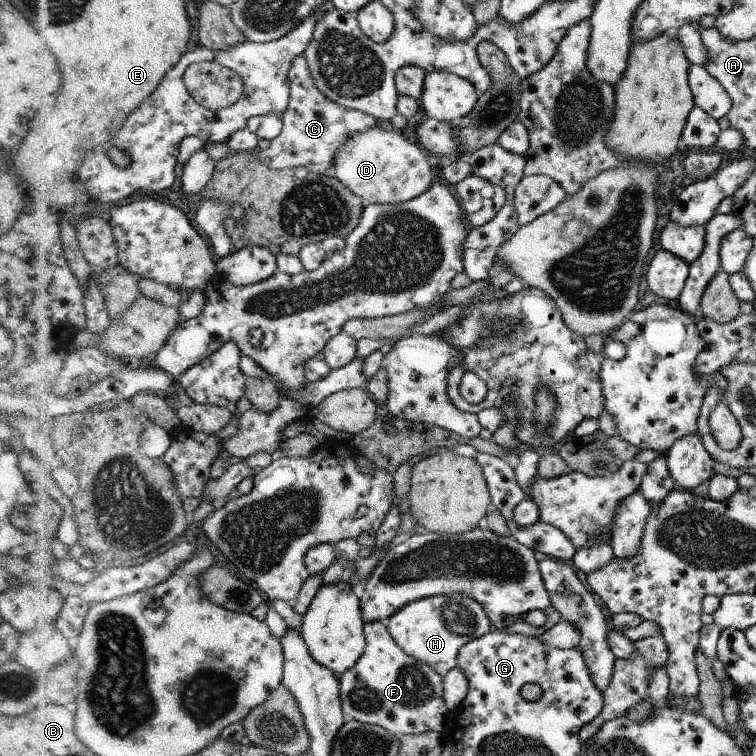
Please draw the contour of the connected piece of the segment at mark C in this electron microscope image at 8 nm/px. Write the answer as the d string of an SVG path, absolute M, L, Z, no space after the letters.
M304 56L296 57L289 70L289 105L286 108L284 130L282 134L271 140L271 146L266 150L258 150L259 157L268 166L278 169L303 167L314 174L322 174L334 165L334 156L342 144L358 132L366 132L374 128L376 120L369 114L356 109L347 109L326 98L310 74L309 63Z

